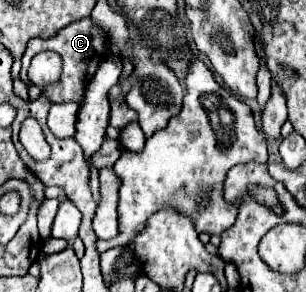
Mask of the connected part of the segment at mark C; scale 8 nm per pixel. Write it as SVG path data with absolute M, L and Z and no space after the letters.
M88 16L88 18L82 18L80 22L70 22L68 26L64 26L62 30L58 30L58 34L54 38L32 38L32 42L28 42L26 46L26 52L22 56L22 70L20 70L20 80L30 88L32 82L28 78L28 66L30 66L30 60L42 52L42 50L54 50L62 56L64 60L64 70L62 70L62 78L60 82L56 82L54 86L48 86L46 88L46 96L52 100L52 102L76 102L76 104L82 104L84 102L84 92L86 92L86 82L90 82L92 74L96 74L100 62L104 62L104 58L110 56L108 52L108 38L104 38L104 32L102 28Z

